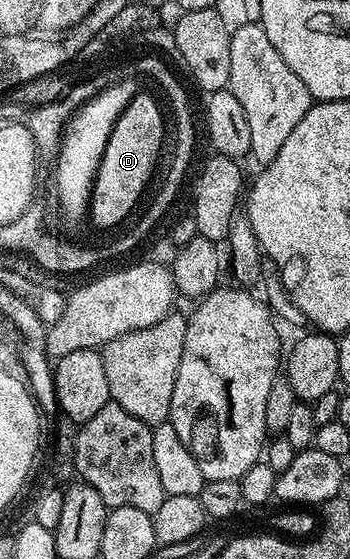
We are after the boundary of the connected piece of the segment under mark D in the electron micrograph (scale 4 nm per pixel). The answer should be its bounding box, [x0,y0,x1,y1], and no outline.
[88,97,161,229]

